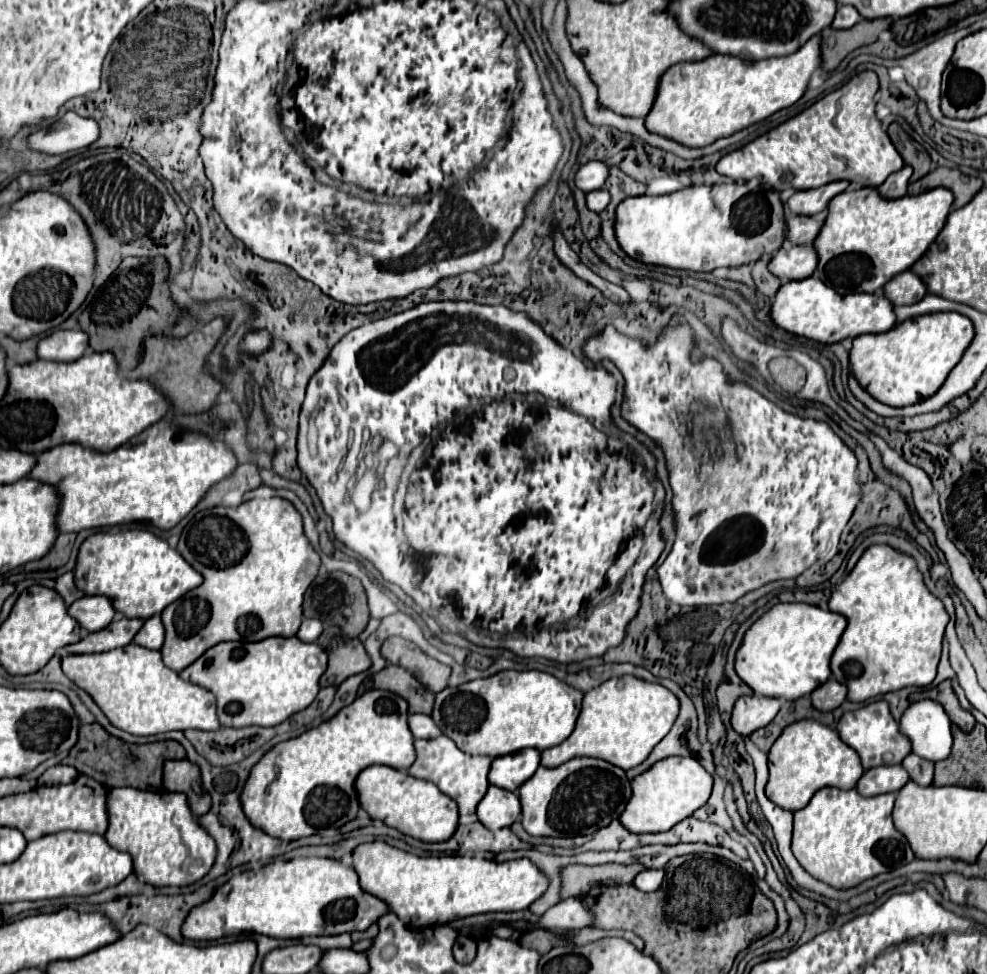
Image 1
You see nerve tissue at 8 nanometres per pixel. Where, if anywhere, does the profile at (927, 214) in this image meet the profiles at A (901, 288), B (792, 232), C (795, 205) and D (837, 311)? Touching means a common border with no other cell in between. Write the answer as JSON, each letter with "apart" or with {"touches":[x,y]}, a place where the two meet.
{"A":{"touches":[893,277]},"B":{"touches":[820,230]},"C":{"touches":[835,196]},"D":{"touches":[845,293]}}

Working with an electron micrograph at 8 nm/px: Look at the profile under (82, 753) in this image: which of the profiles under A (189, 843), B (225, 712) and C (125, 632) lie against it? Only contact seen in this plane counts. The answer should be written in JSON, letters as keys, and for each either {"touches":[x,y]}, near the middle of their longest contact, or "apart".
{"A":{"touches":[137,788]},"B":"apart","C":"apart"}

